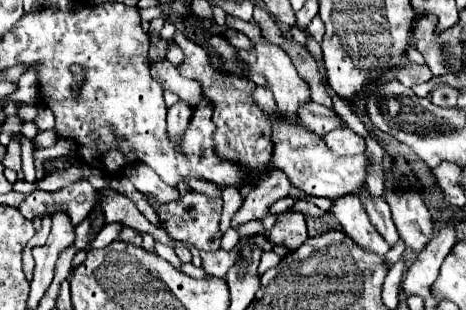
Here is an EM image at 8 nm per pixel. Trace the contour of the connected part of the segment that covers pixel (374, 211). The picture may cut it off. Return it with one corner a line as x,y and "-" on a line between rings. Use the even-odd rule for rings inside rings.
369,192
361,194
361,202
363,202
363,206
369,214
369,220
377,228
377,232
385,238
385,242
389,242
389,246
395,246
399,242
399,234
397,234
397,228
393,224
393,218
391,218
389,204
383,198
373,198
371,200

